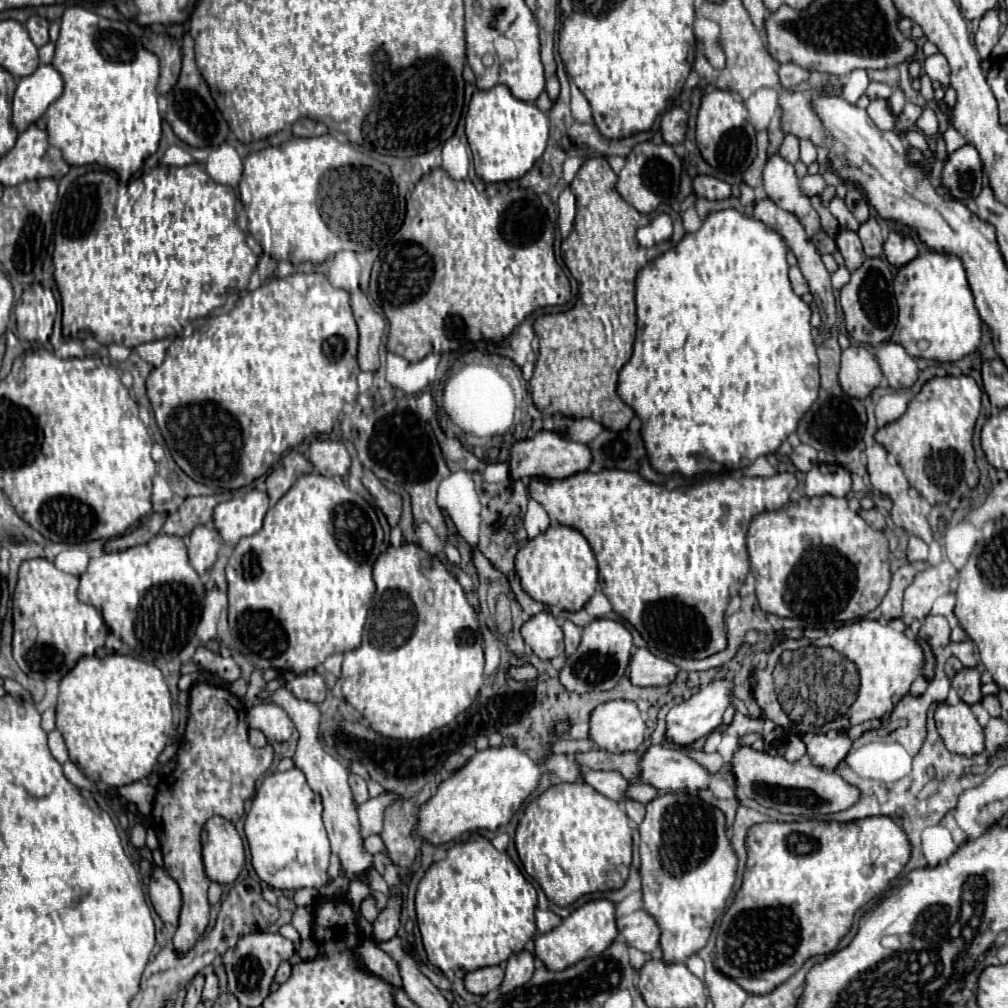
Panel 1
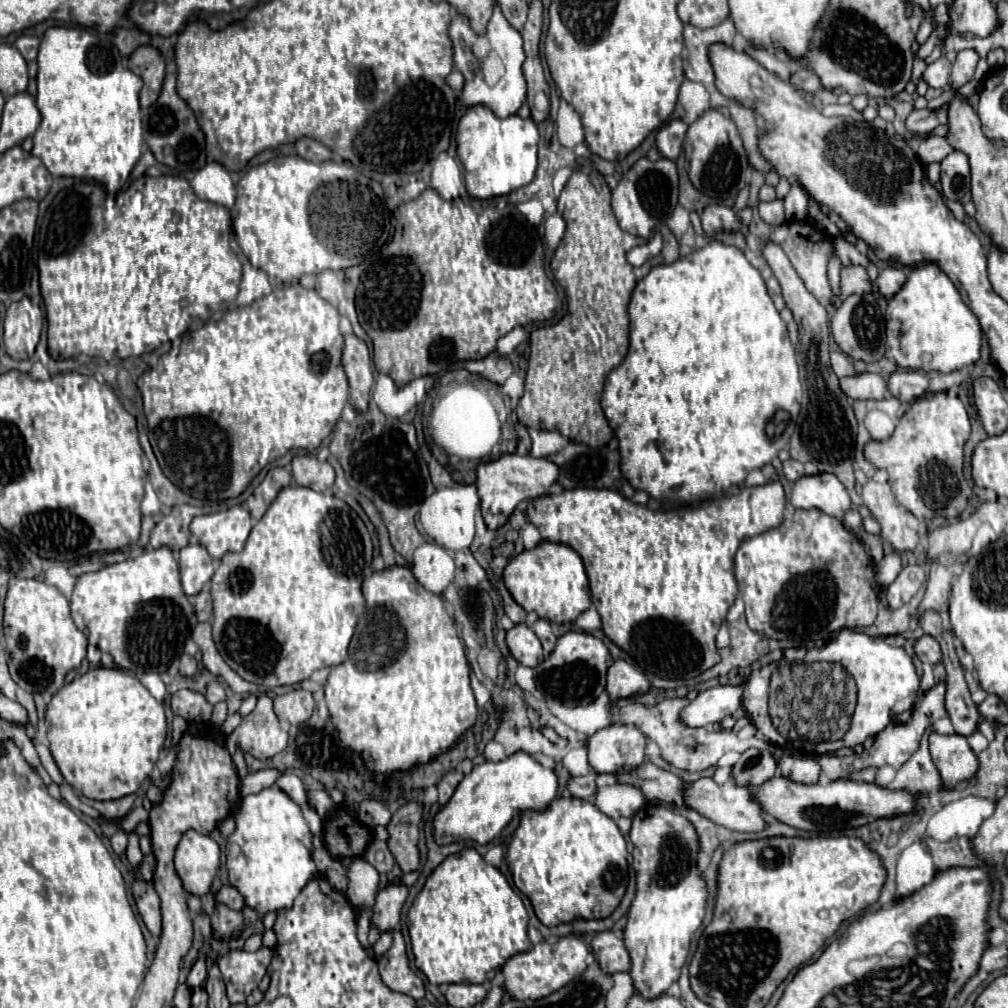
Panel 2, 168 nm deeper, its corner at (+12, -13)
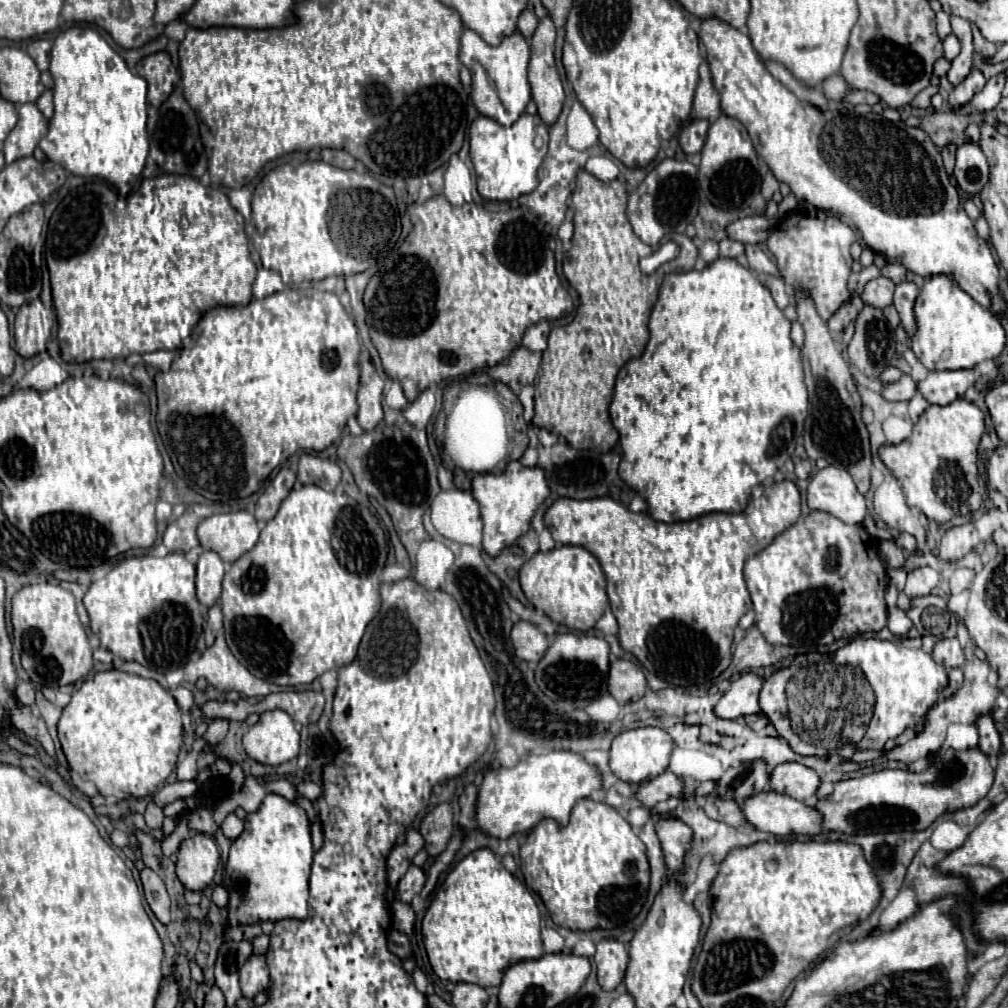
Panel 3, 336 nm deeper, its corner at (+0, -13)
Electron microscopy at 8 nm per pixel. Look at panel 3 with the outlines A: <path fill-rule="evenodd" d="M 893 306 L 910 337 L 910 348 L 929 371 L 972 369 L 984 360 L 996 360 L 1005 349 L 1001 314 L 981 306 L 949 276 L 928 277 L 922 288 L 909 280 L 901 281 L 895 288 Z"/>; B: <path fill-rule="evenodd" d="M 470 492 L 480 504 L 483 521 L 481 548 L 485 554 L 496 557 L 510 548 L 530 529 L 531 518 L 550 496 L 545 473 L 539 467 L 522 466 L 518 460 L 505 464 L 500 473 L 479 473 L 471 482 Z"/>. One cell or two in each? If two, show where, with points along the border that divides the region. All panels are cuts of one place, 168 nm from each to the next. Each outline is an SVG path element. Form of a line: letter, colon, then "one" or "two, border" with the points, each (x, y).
A: two, border (919, 288), (913, 304), (916, 328), (911, 337)
B: one

